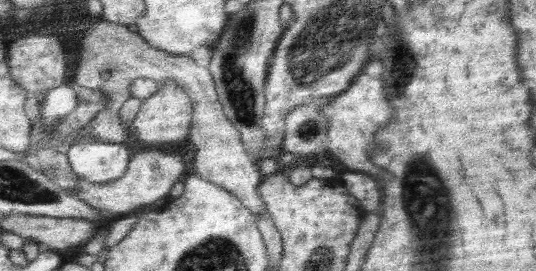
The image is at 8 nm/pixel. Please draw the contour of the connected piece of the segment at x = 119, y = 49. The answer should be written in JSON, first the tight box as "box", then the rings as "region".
{"box":[56,19,266,215],"region":[[[84,19],[79,24],[80,62],[74,79],[82,87],[97,89],[105,95],[105,108],[97,113],[96,119],[82,128],[79,132],[62,137],[62,145],[56,149],[61,153],[68,153],[71,143],[78,137],[90,134],[102,141],[112,141],[122,144],[132,137],[130,123],[124,123],[120,118],[121,108],[127,100],[132,99],[132,85],[139,77],[147,77],[165,83],[167,79],[175,81],[185,90],[193,100],[193,129],[190,132],[190,143],[196,147],[194,167],[196,174],[209,182],[222,186],[225,190],[235,194],[251,210],[254,215],[266,214],[262,199],[256,195],[256,187],[260,187],[262,177],[258,167],[252,167],[255,155],[244,151],[241,132],[226,117],[224,106],[217,97],[216,82],[209,69],[197,65],[190,55],[168,53],[166,50],[151,46],[140,34],[128,31],[128,27],[114,21],[104,19]]]}

